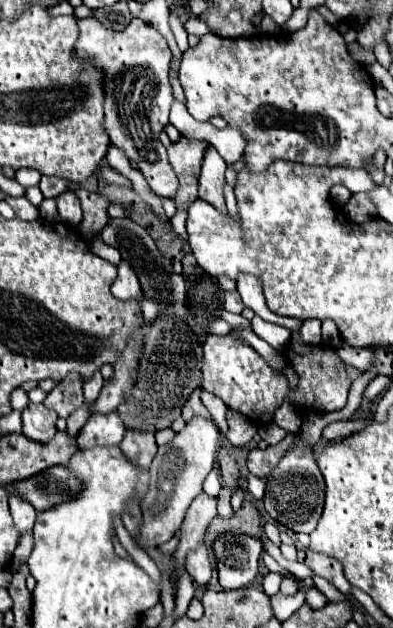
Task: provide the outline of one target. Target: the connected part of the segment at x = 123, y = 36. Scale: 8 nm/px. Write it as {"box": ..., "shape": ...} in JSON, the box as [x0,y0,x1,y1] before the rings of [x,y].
{"box":[76,18,178,198],"shape":[[[84,18],[78,24],[80,24],[80,38],[76,44],[76,54],[96,62],[96,66],[102,68],[106,74],[104,110],[106,110],[106,132],[110,134],[110,142],[122,148],[130,160],[136,160],[138,170],[144,174],[146,182],[158,196],[174,198],[178,192],[178,176],[174,174],[174,168],[170,166],[168,156],[166,156],[166,148],[162,146],[158,138],[160,130],[168,124],[168,112],[172,104],[172,86],[168,82],[168,64],[170,64],[172,54],[170,54],[166,38],[154,26],[138,18],[134,18],[122,32],[106,30],[94,18]]]}

